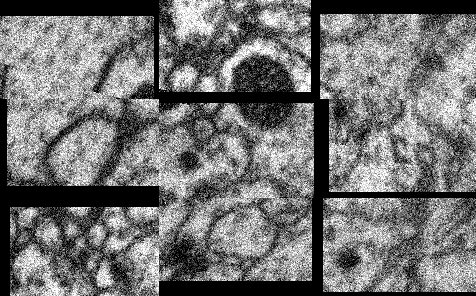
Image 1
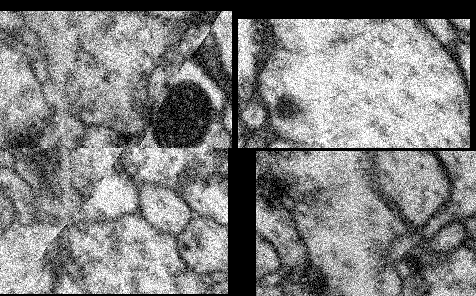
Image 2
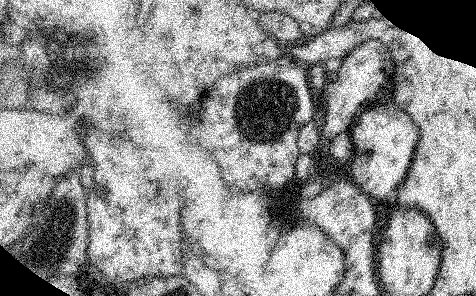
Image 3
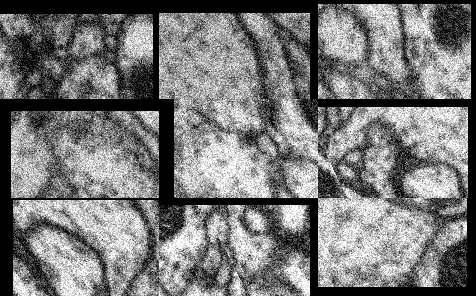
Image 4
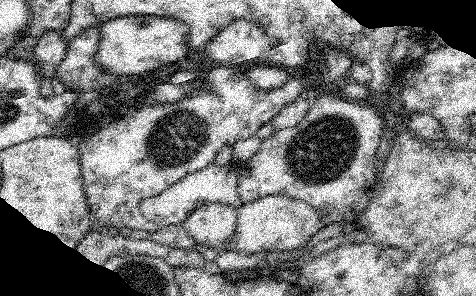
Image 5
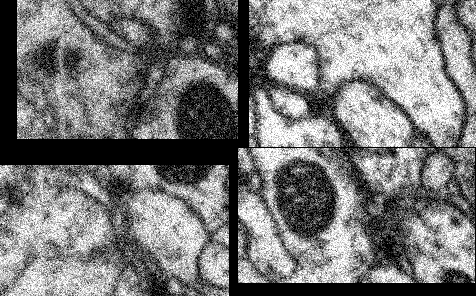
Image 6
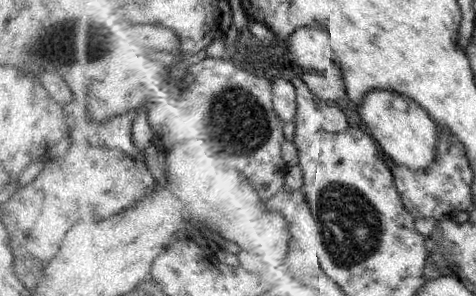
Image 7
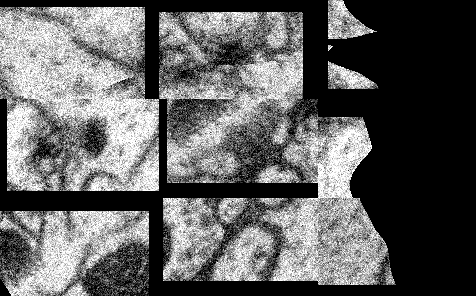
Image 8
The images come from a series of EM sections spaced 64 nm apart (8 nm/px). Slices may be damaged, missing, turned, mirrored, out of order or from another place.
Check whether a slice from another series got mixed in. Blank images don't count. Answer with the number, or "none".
none

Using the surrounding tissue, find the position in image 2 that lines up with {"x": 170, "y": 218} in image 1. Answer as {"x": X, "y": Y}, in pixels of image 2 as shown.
{"x": 317, "y": 238}

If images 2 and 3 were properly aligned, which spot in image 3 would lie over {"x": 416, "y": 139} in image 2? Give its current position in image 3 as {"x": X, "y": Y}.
{"x": 462, "y": 231}

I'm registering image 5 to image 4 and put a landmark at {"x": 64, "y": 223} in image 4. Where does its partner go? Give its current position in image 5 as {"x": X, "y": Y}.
{"x": 154, "y": 13}

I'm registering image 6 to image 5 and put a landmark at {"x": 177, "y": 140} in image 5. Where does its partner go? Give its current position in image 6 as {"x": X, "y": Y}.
{"x": 305, "y": 197}

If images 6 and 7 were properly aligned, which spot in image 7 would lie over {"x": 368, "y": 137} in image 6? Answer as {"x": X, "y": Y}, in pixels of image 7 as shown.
{"x": 400, "y": 150}

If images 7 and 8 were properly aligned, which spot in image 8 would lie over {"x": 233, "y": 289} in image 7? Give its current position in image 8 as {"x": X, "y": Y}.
{"x": 21, "y": 180}

